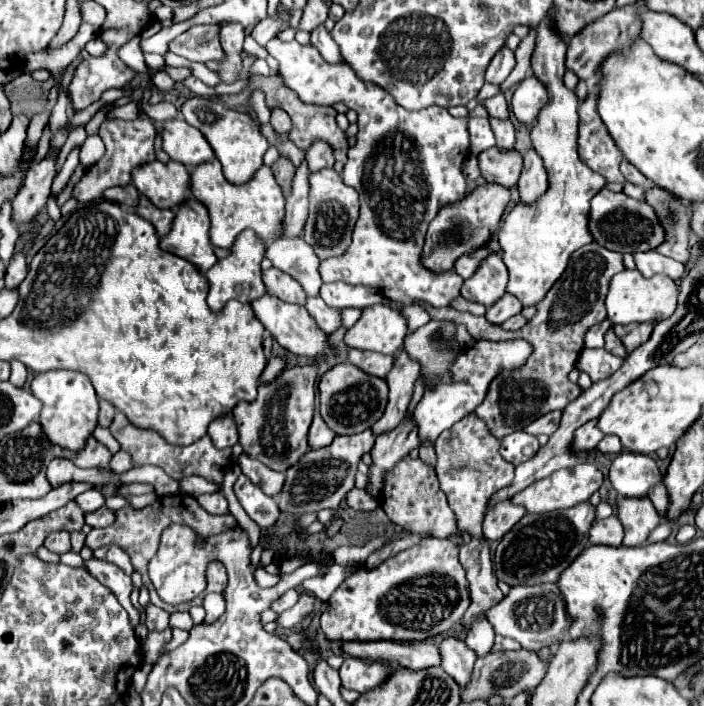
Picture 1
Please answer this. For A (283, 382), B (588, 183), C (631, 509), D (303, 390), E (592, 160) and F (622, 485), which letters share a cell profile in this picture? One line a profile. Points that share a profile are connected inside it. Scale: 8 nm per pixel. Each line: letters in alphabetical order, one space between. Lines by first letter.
A D
B
C
E
F

